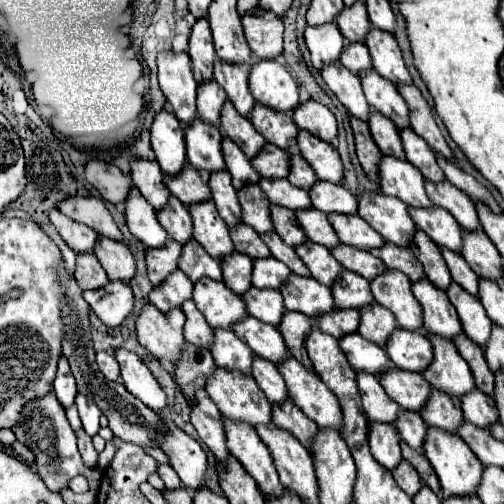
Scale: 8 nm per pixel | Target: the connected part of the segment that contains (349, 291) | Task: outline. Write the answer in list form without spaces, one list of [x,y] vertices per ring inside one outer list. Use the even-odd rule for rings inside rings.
[[[343,270],[341,278],[335,280],[335,286],[331,286],[335,306],[337,308],[353,308],[361,310],[365,306],[371,306],[375,302],[371,294],[371,284],[363,276]]]

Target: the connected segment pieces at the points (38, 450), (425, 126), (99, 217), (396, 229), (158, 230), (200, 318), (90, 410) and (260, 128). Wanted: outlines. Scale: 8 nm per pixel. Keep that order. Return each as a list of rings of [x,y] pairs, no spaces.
[[[47,394],[47,398],[39,398],[35,402],[29,402],[23,408],[23,418],[19,426],[13,430],[17,440],[25,444],[33,454],[35,454],[35,464],[37,464],[37,474],[45,482],[45,486],[51,492],[61,492],[69,486],[71,478],[77,474],[85,474],[87,468],[83,466],[81,454],[77,450],[77,436],[71,430],[63,406],[59,406],[55,394]]]
[[[397,86],[399,94],[405,98],[405,102],[409,104],[409,114],[411,114],[411,128],[443,158],[447,158],[449,162],[455,162],[453,152],[445,140],[445,136],[441,134],[431,108],[427,104],[427,100],[423,98],[423,94],[419,92],[417,86]]]
[[[69,198],[67,202],[59,204],[59,210],[73,218],[75,222],[81,222],[89,228],[93,228],[97,234],[111,238],[115,242],[121,242],[121,232],[113,220],[113,216],[109,214],[109,210],[105,208],[101,198]]]
[[[363,192],[359,196],[359,216],[395,246],[409,248],[417,232],[409,208],[401,200],[381,192]]]
[[[133,188],[131,194],[127,196],[127,226],[129,232],[143,242],[147,248],[163,248],[169,240],[165,228],[159,224],[155,210],[151,204],[145,202],[145,198]]]
[[[185,302],[183,306],[183,312],[187,316],[187,322],[185,322],[185,340],[195,344],[195,346],[201,346],[205,350],[211,348],[211,342],[213,342],[213,328],[207,324],[205,316],[197,310],[195,302]]]
[[[77,394],[75,404],[77,404],[77,410],[79,410],[81,422],[83,422],[83,430],[85,430],[89,436],[95,436],[97,430],[99,430],[101,410],[95,406],[95,402],[87,402],[87,398],[83,398],[83,394]]]
[[[257,104],[251,112],[251,124],[267,142],[283,150],[293,150],[297,146],[297,126],[291,114],[279,114]]]

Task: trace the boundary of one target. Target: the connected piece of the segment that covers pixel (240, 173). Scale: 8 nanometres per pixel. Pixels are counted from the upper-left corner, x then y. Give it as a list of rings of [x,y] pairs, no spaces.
[[[229,138],[223,140],[223,156],[225,156],[225,162],[227,162],[227,172],[233,178],[235,190],[241,190],[247,184],[257,184],[259,182],[261,176],[255,174],[255,168],[251,166],[251,160]]]

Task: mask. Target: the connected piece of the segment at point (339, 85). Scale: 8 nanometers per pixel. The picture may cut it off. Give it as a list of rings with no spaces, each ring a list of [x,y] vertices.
[[[331,64],[327,70],[321,70],[321,76],[329,90],[337,96],[337,100],[349,110],[351,116],[367,122],[369,120],[369,104],[361,90],[361,80],[355,78],[349,70],[343,70],[343,64]]]

